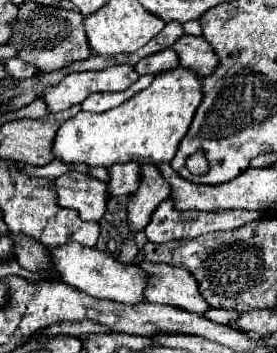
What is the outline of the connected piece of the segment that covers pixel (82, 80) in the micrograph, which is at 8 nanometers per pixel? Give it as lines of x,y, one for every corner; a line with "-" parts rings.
116,65
104,71
84,71
66,75
54,89
48,89
42,97
50,113
68,109
74,103
82,103
96,91
124,91
138,81
138,73
132,65

